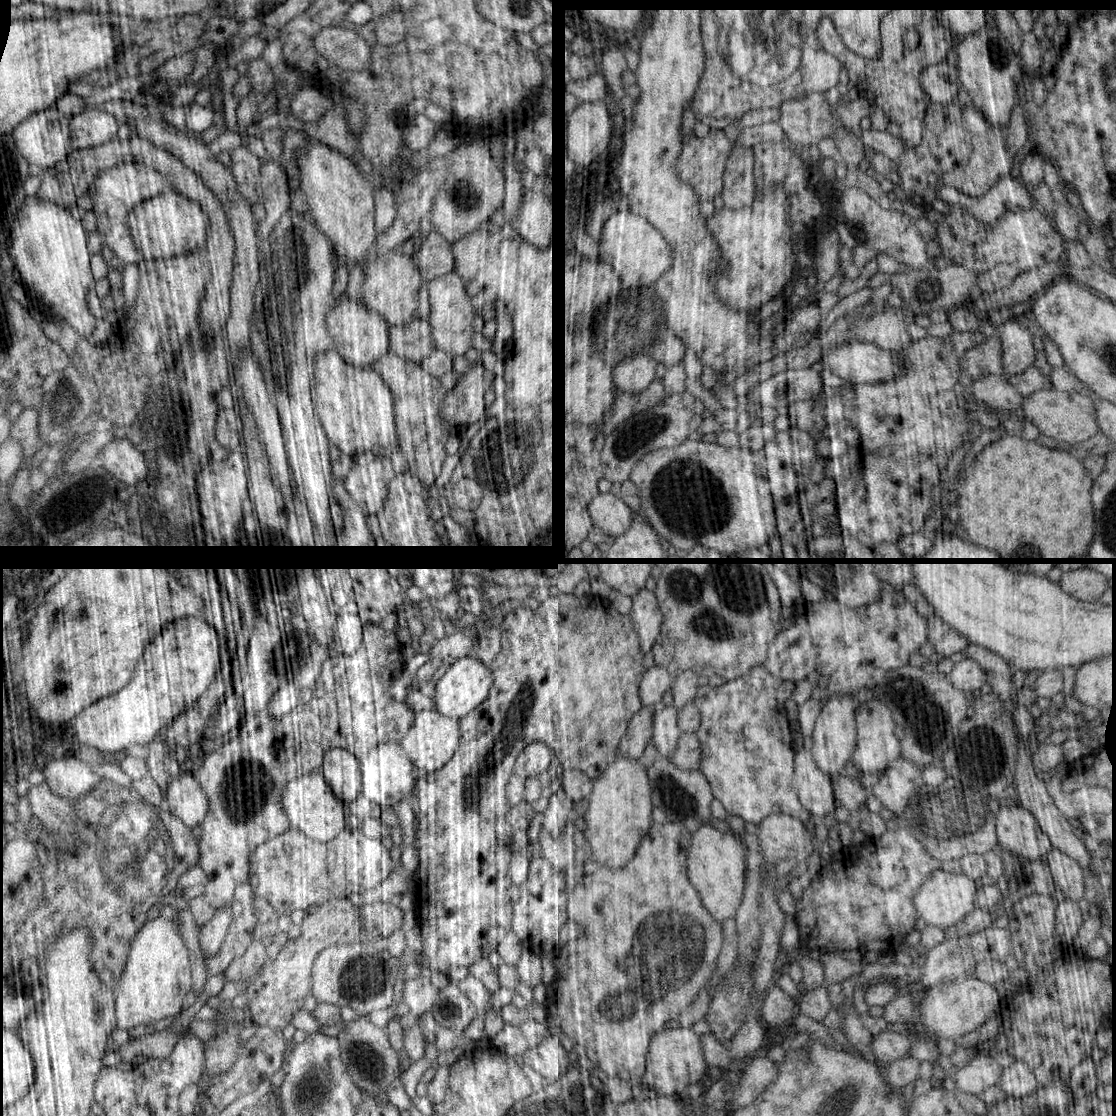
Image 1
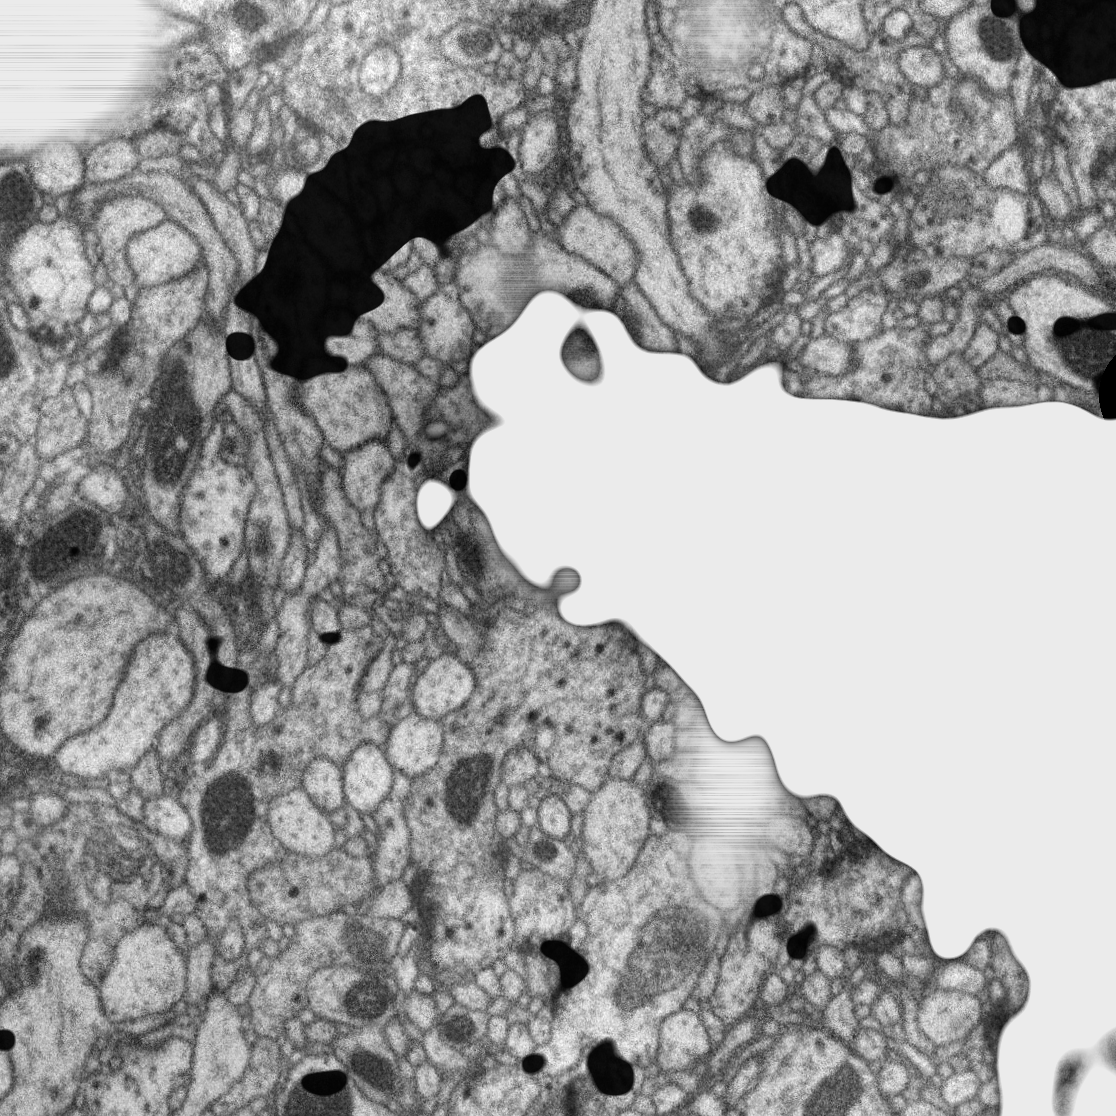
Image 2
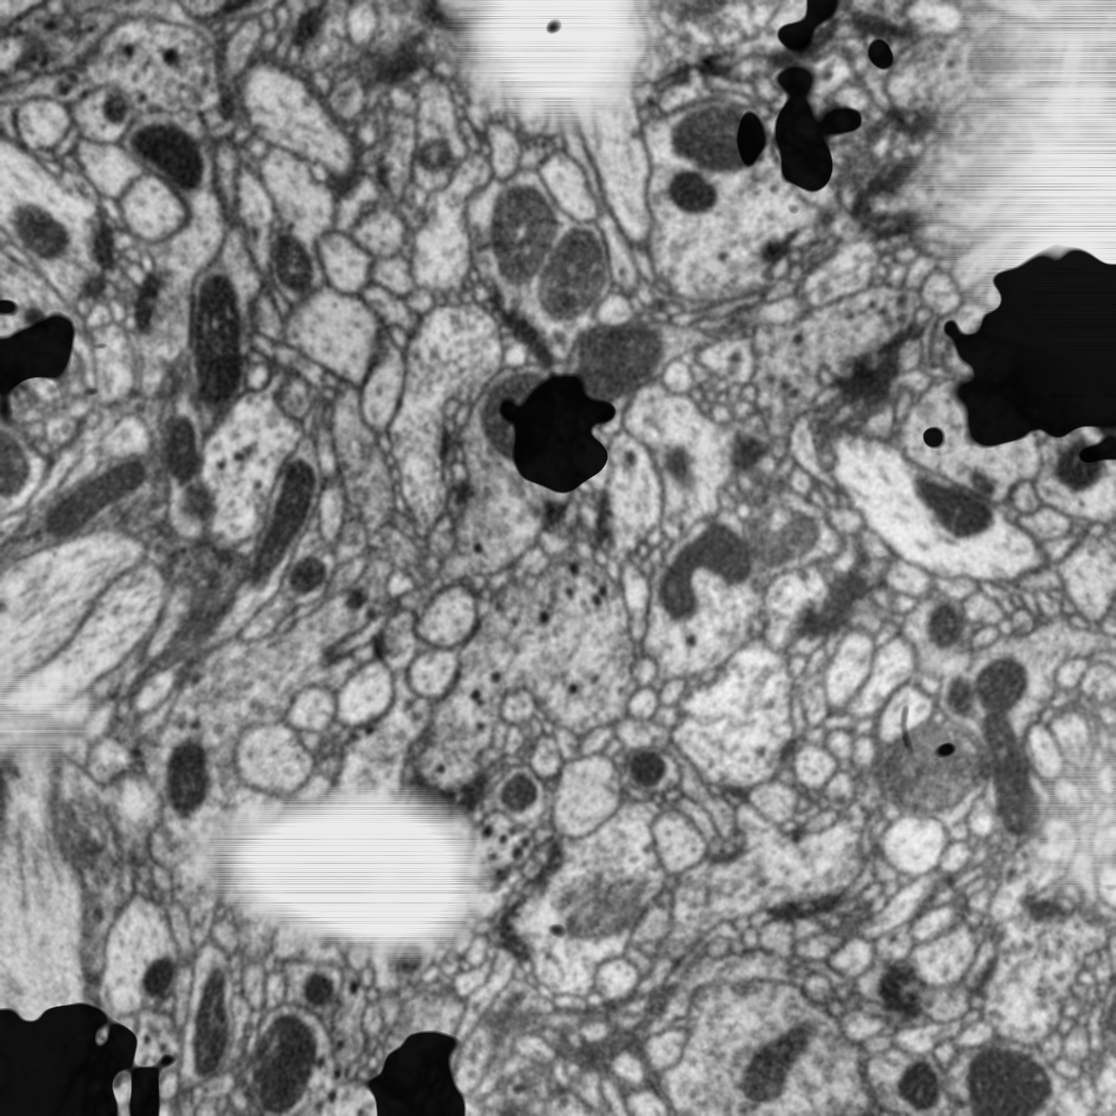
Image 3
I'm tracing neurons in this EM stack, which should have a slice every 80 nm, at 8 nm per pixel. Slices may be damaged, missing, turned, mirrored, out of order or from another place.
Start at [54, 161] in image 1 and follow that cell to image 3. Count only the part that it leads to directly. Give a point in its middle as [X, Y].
[42, 123]

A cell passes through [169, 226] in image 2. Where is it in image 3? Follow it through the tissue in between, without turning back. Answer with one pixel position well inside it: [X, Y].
[153, 208]

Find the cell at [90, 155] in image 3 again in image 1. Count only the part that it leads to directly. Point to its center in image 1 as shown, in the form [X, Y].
[118, 190]

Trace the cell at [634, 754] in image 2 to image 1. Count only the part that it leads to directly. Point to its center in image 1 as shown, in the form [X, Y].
[640, 730]

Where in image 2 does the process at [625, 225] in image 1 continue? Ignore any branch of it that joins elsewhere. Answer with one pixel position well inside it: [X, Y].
[600, 241]

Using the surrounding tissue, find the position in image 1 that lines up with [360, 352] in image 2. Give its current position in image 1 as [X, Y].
[357, 343]

